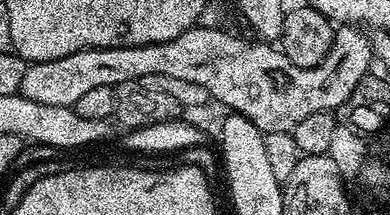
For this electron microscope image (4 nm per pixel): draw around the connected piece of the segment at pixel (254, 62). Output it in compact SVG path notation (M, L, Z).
M193 26L187 28L182 34L178 34L178 38L174 38L170 42L158 42L157 44L147 44L146 46L122 46L121 48L87 48L81 52L70 54L66 58L58 58L57 60L37 60L29 63L26 74L22 77L22 86L19 95L30 98L30 102L42 102L42 106L62 106L63 108L71 108L78 102L78 98L82 98L82 94L87 94L89 90L94 90L98 86L106 86L115 89L117 84L125 84L126 82L134 82L142 78L150 78L151 76L165 76L166 78L178 78L182 82L190 82L199 88L205 88L209 97L217 105L223 106L233 113L246 117L264 134L269 132L286 132L291 133L294 126L298 126L298 122L302 122L302 118L310 118L310 114L318 114L319 112L332 112L336 108L343 109L347 105L348 100L355 92L355 88L365 83L368 67L371 66L372 60L374 64L374 53L372 44L368 41L367 35L359 27L356 26L340 26L335 29L332 37L332 48L326 54L326 58L313 68L298 68L290 62L290 58L286 58L279 47L271 46L266 42L253 42L251 39L243 40L240 36L231 36L228 32L223 32L220 28L200 28L201 26Z

